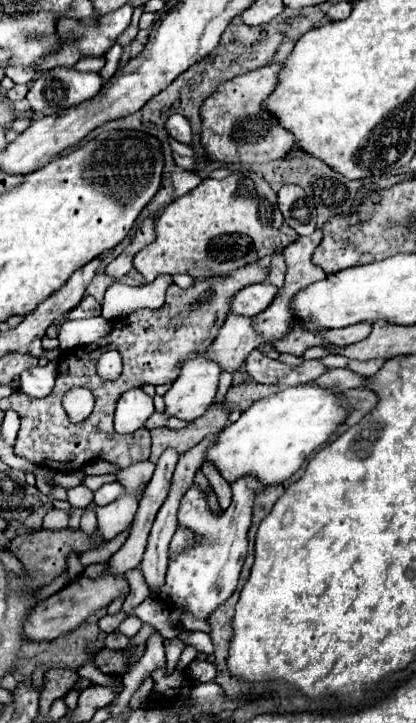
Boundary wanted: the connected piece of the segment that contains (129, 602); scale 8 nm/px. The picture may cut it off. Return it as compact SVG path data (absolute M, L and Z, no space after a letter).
M139 568L129 570L125 576L127 576L129 584L131 584L131 592L129 592L127 598L125 598L121 612L125 612L127 616L133 616L133 610L149 596L149 588L145 588L145 580L143 580Z

